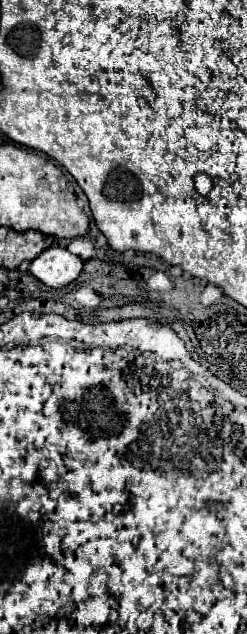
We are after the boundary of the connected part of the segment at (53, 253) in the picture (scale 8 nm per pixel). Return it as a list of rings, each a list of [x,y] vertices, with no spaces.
[[[61,246],[47,248],[29,266],[29,272],[49,288],[63,288],[71,284],[81,274],[81,270],[83,260]]]

